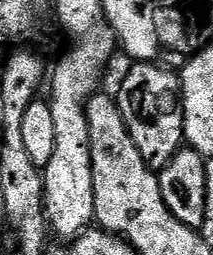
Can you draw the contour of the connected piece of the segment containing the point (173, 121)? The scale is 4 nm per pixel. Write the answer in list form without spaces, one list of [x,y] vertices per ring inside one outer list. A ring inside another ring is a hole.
[[[134,63],[131,64],[131,69],[127,71],[126,78],[122,81],[122,86],[119,87],[118,93],[116,92],[116,100],[118,103],[118,110],[124,119],[124,123],[128,127],[128,133],[132,135],[132,141],[136,143],[140,153],[144,155],[144,159],[150,164],[150,168],[155,171],[163,171],[170,165],[170,161],[177,155],[178,150],[183,148],[186,140],[186,132],[184,131],[184,107],[182,106],[182,79],[177,72],[173,73],[173,68],[167,67],[162,63]]]

